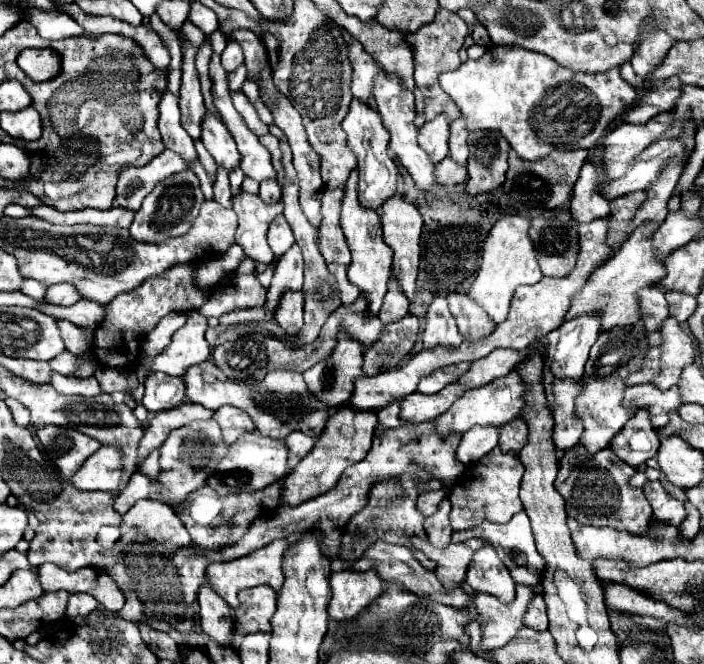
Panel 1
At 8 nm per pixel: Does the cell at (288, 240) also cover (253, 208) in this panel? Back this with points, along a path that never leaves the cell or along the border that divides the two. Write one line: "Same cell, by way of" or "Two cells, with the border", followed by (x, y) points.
Two cells, with the border (277, 259), (269, 245), (267, 233), (273, 219), (283, 212)

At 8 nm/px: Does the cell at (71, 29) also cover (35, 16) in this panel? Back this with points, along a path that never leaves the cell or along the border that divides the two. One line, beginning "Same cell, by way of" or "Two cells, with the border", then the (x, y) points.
Same cell, by way of (53, 26)

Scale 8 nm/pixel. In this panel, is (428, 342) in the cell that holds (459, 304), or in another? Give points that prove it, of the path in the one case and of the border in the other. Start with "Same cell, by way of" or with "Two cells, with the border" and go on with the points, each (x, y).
Two cells, with the border (447, 298), (449, 309), (453, 314), (457, 327), (460, 329), (460, 332), (464, 335), (465, 339)

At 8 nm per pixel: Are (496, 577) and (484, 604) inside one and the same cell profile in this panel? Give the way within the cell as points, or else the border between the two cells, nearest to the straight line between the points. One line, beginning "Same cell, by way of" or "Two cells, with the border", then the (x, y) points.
Two cells, with the border (471, 592), (483, 592), (496, 597), (499, 601), (510, 603), (516, 597), (516, 584)

